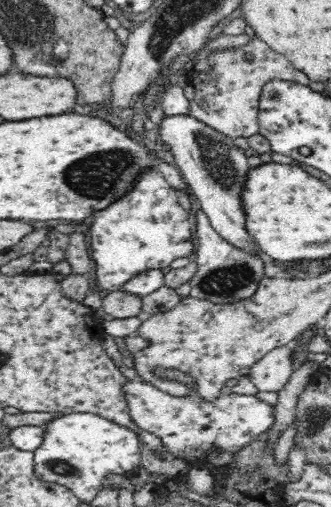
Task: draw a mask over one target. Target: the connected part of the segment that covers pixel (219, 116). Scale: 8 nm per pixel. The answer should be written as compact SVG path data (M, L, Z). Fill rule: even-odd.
M253 34L253 38L239 48L219 48L213 50L209 54L209 63L211 63L211 70L209 72L188 72L186 85L184 87L185 96L189 99L190 114L197 120L204 122L207 126L214 128L221 134L230 136L231 138L249 138L253 134L257 134L259 130L259 98L263 86L269 80L290 80L291 82L298 82L299 84L308 85L311 79L305 73L297 70L293 63L287 57L271 50L271 47L263 42L258 36ZM247 54L253 55L253 60L246 59Z

